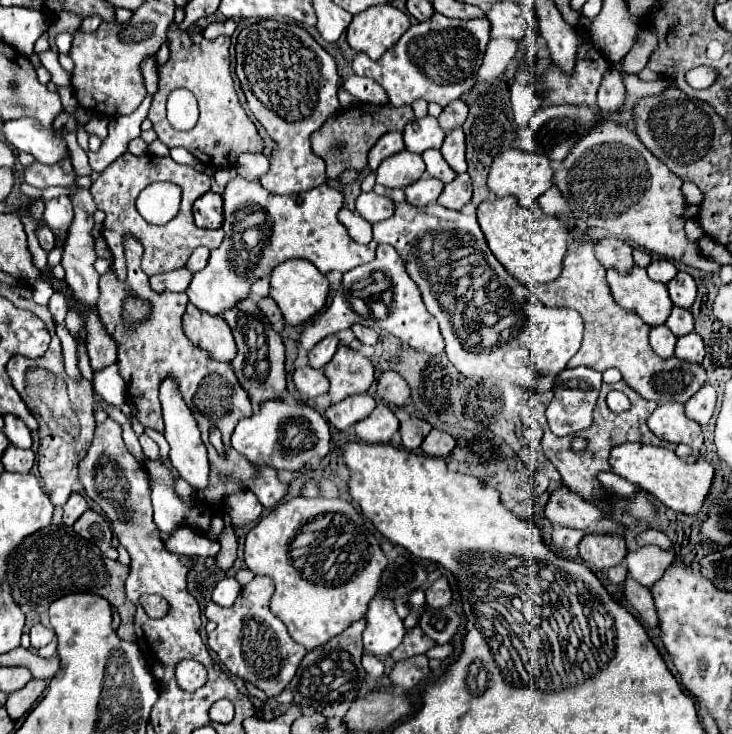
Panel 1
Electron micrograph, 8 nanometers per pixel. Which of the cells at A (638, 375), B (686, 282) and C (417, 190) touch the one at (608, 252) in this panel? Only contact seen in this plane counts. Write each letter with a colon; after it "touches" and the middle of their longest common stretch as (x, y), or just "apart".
A: touches (597, 258)
B: apart
C: apart

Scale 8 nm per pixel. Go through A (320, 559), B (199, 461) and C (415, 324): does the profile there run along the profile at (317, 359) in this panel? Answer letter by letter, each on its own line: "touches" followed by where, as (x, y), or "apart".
A: apart
B: apart
C: touches (321, 340)

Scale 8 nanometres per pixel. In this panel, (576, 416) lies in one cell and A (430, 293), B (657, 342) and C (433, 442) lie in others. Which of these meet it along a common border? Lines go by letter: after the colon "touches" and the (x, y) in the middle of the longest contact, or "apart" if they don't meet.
A: touches (556, 378)
B: apart
C: apart

